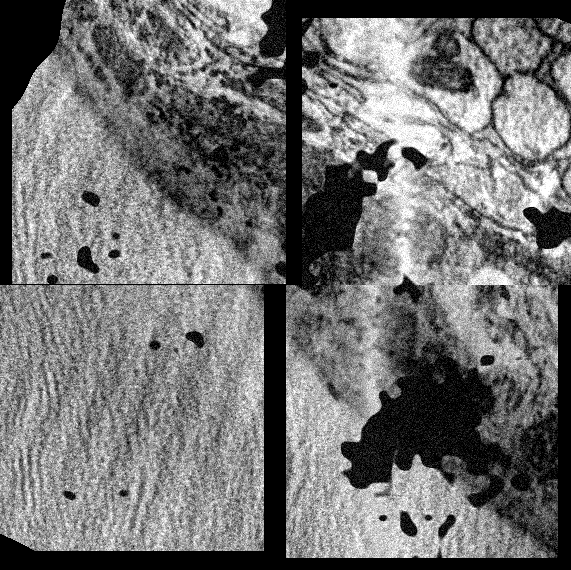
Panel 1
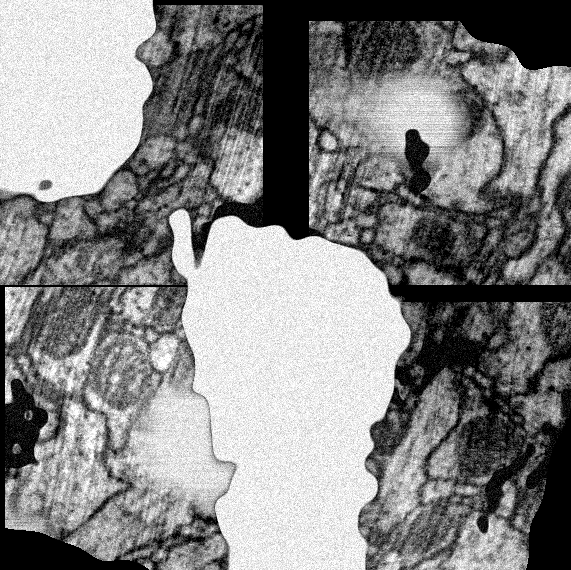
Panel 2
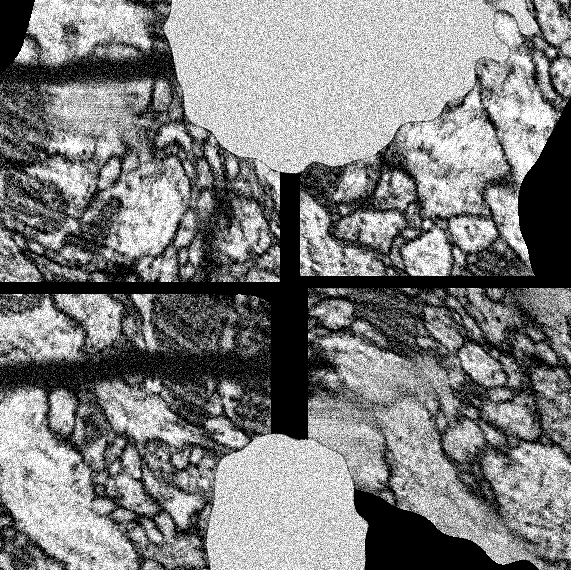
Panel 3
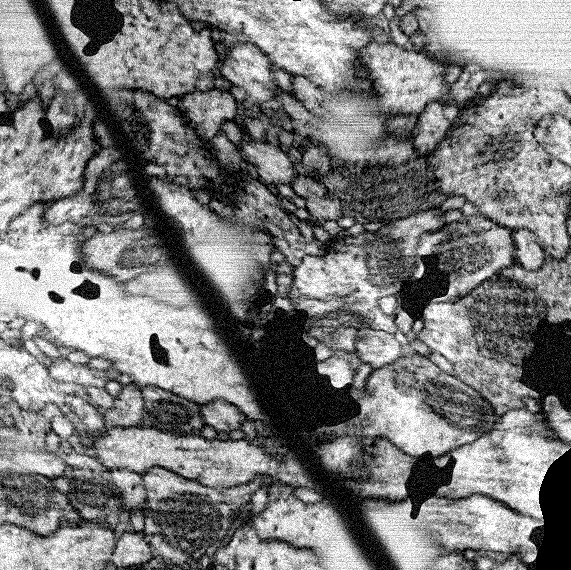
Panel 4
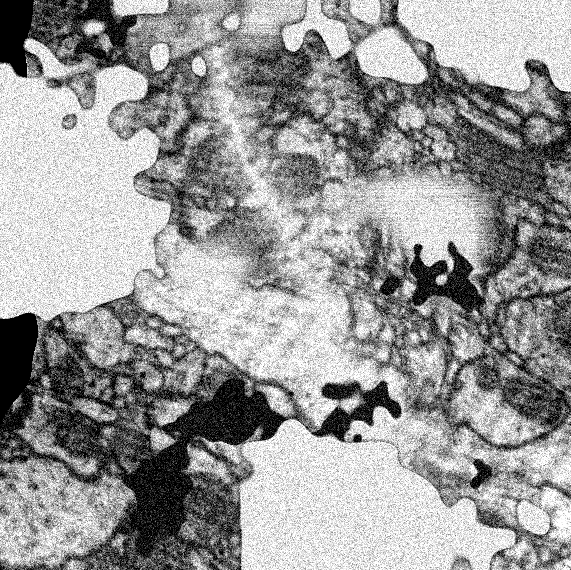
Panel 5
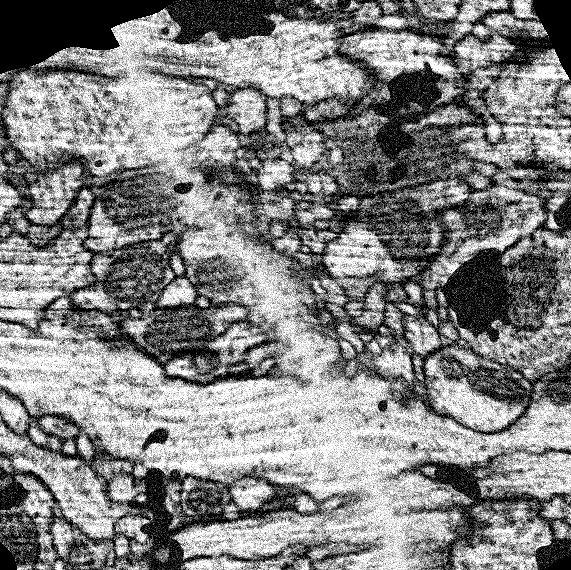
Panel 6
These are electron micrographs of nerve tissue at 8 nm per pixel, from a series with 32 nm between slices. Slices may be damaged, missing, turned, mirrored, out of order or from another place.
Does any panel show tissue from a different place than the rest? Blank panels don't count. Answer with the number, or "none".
1

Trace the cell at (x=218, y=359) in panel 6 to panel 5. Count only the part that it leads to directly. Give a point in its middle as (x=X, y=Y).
(x=260, y=270)

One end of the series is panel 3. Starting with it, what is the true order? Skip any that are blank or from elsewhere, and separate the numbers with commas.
3, 2, 4, 5, 6

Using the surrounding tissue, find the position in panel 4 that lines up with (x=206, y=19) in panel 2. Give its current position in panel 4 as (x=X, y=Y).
(x=463, y=160)

